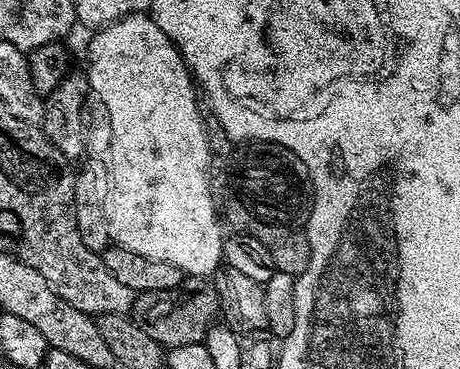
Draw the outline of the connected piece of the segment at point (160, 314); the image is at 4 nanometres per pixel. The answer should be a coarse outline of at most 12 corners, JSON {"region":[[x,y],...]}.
{"region":[[210,284],[144,292],[133,317],[164,348],[205,343]]}

